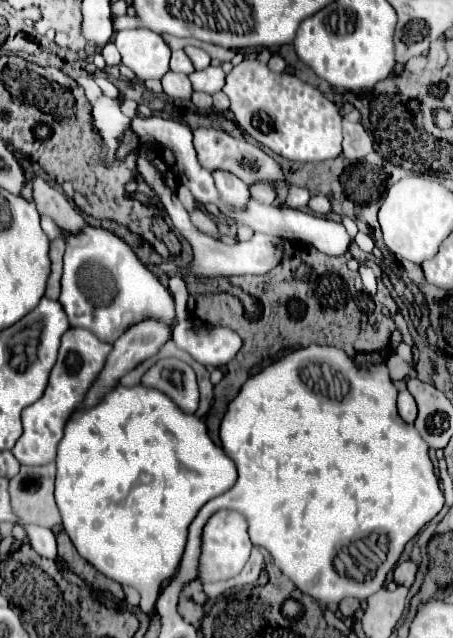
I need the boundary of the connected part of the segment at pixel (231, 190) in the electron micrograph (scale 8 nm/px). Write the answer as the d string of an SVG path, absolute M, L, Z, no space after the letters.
M219 170L219 172L211 172L213 174L213 180L215 180L215 186L219 190L219 194L223 196L223 200L227 204L231 204L233 208L243 208L249 200L249 188L245 182L241 182L237 176L225 172L225 170Z

